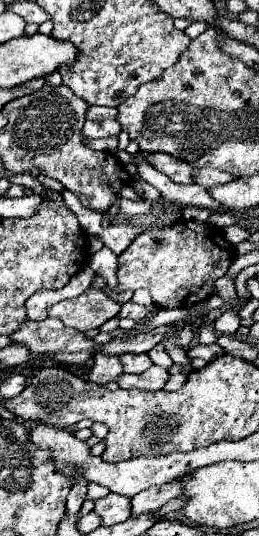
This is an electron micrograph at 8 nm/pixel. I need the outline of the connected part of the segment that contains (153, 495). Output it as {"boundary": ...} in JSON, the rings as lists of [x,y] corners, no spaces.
{"boundary":[[[168,482],[164,486],[156,486],[156,488],[148,488],[140,494],[136,494],[136,498],[132,498],[132,514],[130,518],[138,518],[140,514],[146,512],[156,512],[158,508],[162,508],[168,500],[176,498],[176,492],[180,492],[180,484]]]}

